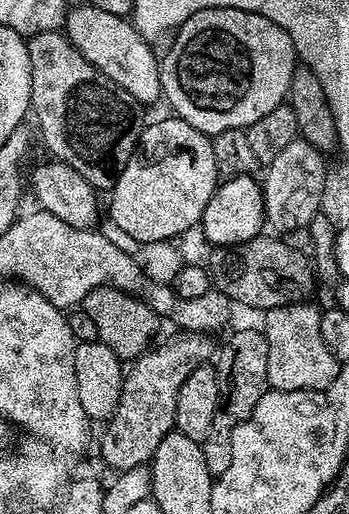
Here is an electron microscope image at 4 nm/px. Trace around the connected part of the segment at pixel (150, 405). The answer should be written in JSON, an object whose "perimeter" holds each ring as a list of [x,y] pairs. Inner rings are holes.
{"perimeter":[[[181,330],[178,335],[172,335],[165,343],[157,342],[155,346],[144,352],[144,354],[138,356],[137,359],[123,372],[123,383],[121,385],[121,399],[118,401],[117,408],[114,409],[113,413],[106,420],[106,428],[104,436],[100,439],[100,455],[104,458],[104,463],[108,467],[113,467],[113,472],[119,473],[126,469],[134,469],[135,467],[145,466],[151,460],[152,455],[155,453],[158,447],[158,441],[162,441],[162,437],[166,437],[176,426],[176,406],[178,405],[178,389],[182,389],[182,381],[186,381],[186,377],[194,371],[196,367],[207,364],[209,360],[213,358],[214,347],[212,351],[212,339],[211,334],[203,331],[186,331]]]}

